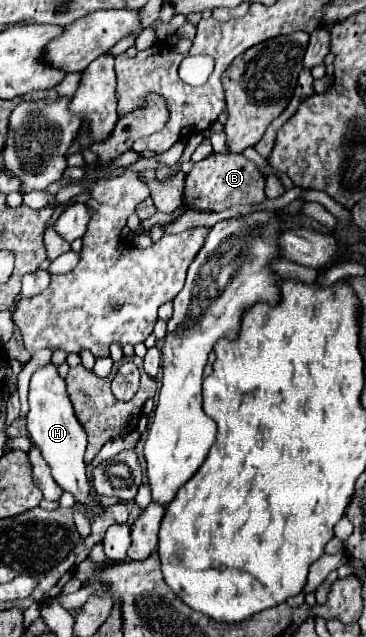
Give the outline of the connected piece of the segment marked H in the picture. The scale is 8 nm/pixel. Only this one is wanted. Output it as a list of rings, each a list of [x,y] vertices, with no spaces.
[[[49,364],[45,368],[39,368],[29,384],[29,414],[27,414],[27,430],[29,438],[35,442],[35,446],[41,450],[45,462],[53,470],[55,482],[75,496],[75,502],[81,504],[89,516],[101,516],[103,504],[91,496],[91,484],[85,472],[85,430],[81,430],[81,424],[77,422],[73,414],[73,406],[65,392],[65,380],[57,374],[57,366]]]

